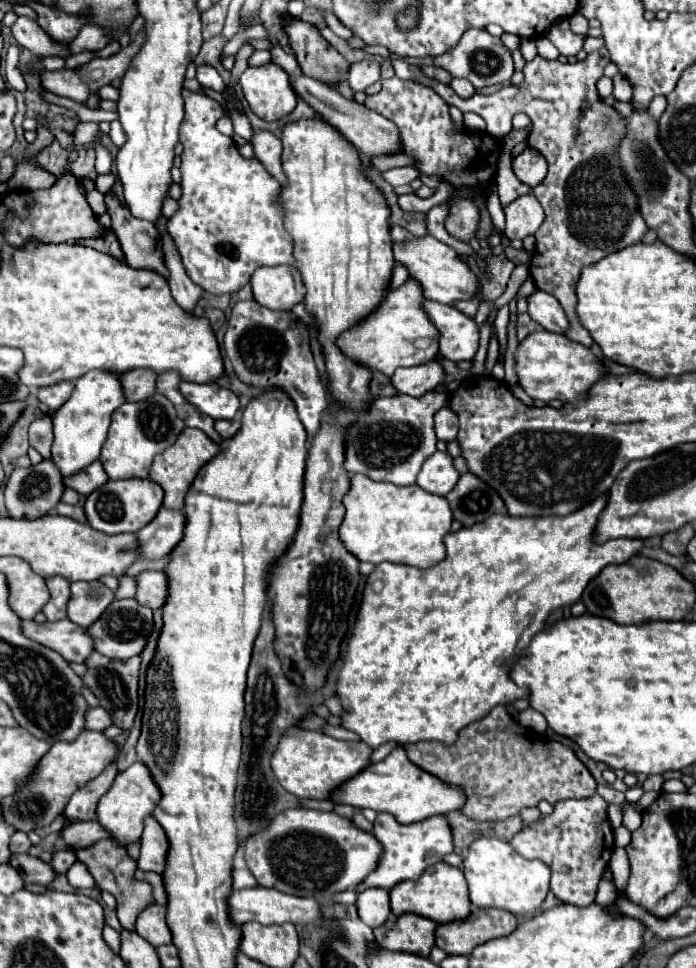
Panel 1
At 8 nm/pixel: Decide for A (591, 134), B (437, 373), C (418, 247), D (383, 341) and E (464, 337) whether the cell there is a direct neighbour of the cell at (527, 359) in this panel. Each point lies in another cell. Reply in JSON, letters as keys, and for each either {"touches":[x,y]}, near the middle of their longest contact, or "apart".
{"A":{"touches":[575,341]},"B":"apart","C":"apart","D":"apart","E":"apart"}

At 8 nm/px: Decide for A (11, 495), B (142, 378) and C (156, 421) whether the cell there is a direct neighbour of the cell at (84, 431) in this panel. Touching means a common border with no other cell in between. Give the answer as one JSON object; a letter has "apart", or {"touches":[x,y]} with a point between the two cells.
{"A":{"touches":[56,466]},"B":{"touches":[122,388]},"C":{"touches":[108,428]}}

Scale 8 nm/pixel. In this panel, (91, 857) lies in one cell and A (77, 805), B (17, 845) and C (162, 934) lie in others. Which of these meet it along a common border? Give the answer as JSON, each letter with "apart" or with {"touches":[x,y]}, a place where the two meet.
{"A":"apart","B":"apart","C":{"touches":[138,914]}}

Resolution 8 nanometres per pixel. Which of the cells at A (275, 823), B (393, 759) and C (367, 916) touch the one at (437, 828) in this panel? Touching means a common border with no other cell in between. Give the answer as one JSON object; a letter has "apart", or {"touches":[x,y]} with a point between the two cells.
{"A":{"touches":[377,861]},"B":{"touches":[410,822]},"C":{"touches":[373,887]}}

